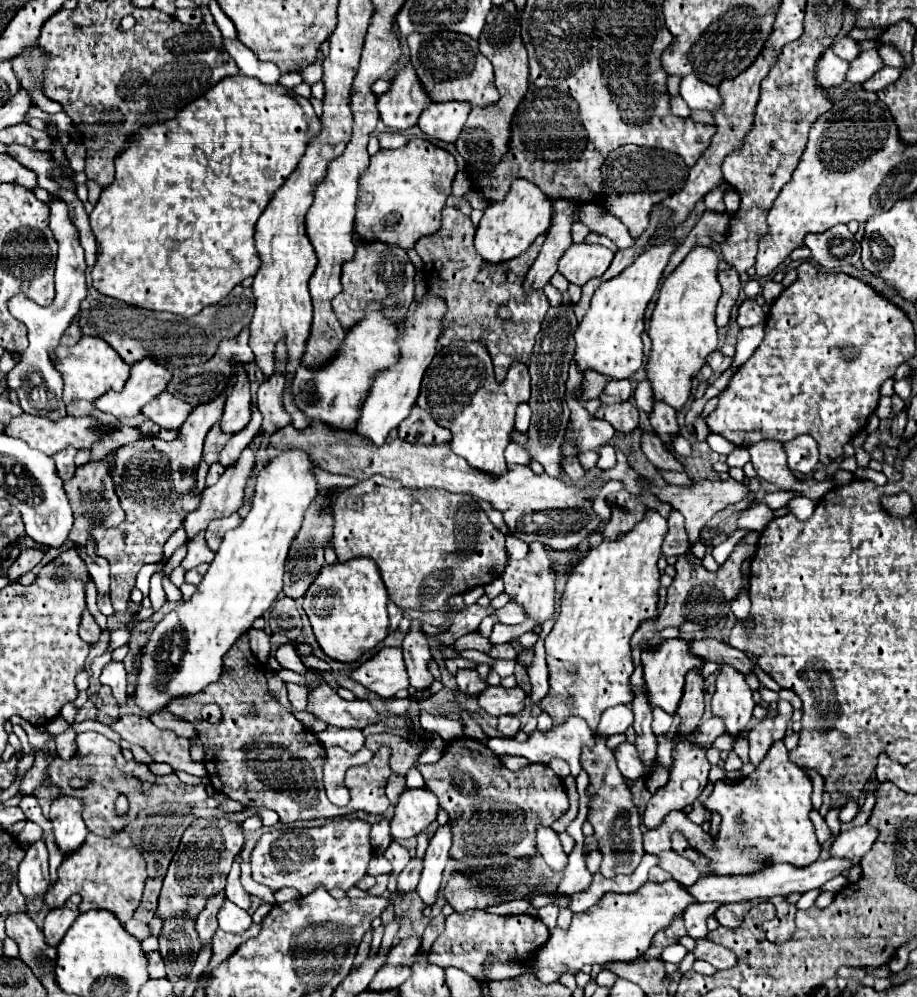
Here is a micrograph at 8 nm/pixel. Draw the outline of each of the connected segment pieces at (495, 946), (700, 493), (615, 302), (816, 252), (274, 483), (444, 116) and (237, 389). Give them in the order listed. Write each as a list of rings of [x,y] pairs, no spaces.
[[[468,912],[468,914],[450,914],[446,916],[444,932],[436,938],[430,948],[432,964],[440,968],[460,968],[476,978],[480,974],[480,966],[484,966],[484,958],[488,952],[500,954],[500,958],[524,958],[524,954],[532,954],[536,946],[542,946],[548,940],[548,928],[536,916],[528,914],[512,914],[500,916],[490,912]]]
[[[716,480],[716,482],[698,482],[692,490],[688,488],[678,488],[678,486],[666,486],[666,488],[658,488],[658,486],[652,486],[652,492],[656,492],[656,496],[662,500],[662,502],[668,502],[672,504],[672,508],[676,508],[685,519],[685,528],[690,540],[690,545],[698,542],[700,535],[700,528],[706,524],[706,520],[710,516],[714,516],[714,512],[726,508],[728,504],[736,504],[740,500],[744,500],[748,494],[750,494],[750,486],[746,482],[738,482],[738,480]]]
[[[666,238],[662,244],[650,246],[642,252],[628,268],[624,268],[618,276],[602,282],[592,296],[592,304],[580,326],[576,328],[576,354],[574,360],[580,370],[594,368],[600,374],[610,378],[630,378],[644,360],[642,352],[642,332],[644,332],[644,312],[658,290],[658,280],[672,256],[678,248],[676,238]]]
[[[846,224],[832,226],[822,234],[806,234],[804,244],[812,250],[812,258],[828,272],[836,272],[860,260],[860,244]]]
[[[286,450],[280,456],[272,458],[256,478],[256,490],[252,496],[252,508],[242,524],[234,530],[228,530],[216,558],[212,560],[208,572],[204,574],[198,590],[190,598],[190,602],[180,604],[170,614],[166,614],[154,628],[148,644],[144,646],[142,670],[136,680],[140,686],[140,702],[136,702],[146,716],[160,712],[172,698],[178,694],[196,694],[204,690],[204,686],[218,680],[222,672],[222,656],[230,650],[230,646],[238,640],[238,636],[246,634],[252,622],[262,616],[277,600],[283,588],[284,566],[290,552],[290,544],[300,532],[304,514],[308,506],[318,496],[318,484],[314,476],[314,462],[302,450]]]
[[[456,100],[444,102],[444,104],[430,102],[428,108],[422,112],[418,126],[430,138],[454,142],[464,126],[470,110],[472,110],[470,102],[456,102]]]
[[[240,368],[234,386],[228,392],[220,428],[224,434],[232,436],[240,432],[248,422],[250,422],[250,380],[248,380],[248,372]]]

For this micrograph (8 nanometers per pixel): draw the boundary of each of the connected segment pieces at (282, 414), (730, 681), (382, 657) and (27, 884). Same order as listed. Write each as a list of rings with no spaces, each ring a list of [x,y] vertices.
[[[276,372],[258,388],[258,406],[260,406],[260,412],[264,416],[260,430],[266,436],[292,422],[290,414],[284,410],[284,404],[282,404],[284,388],[286,388],[286,378],[276,374]]]
[[[724,664],[716,674],[716,692],[712,696],[712,712],[720,714],[726,722],[726,732],[738,736],[746,732],[752,718],[752,690],[746,684],[744,674],[734,666]]]
[[[382,648],[370,660],[362,662],[356,670],[352,670],[350,678],[356,680],[356,682],[360,682],[362,686],[366,686],[368,690],[372,690],[374,694],[378,694],[382,698],[394,698],[398,690],[408,688],[408,674],[406,674],[402,650],[400,648]]]
[[[38,840],[26,850],[26,856],[18,866],[18,886],[26,900],[30,900],[34,896],[42,896],[44,890],[48,890],[48,882],[48,850],[46,844]]]

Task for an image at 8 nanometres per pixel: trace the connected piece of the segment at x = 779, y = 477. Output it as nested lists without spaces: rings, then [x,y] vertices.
[[[764,440],[756,442],[746,448],[752,456],[752,464],[760,478],[772,482],[780,490],[802,494],[814,502],[818,502],[828,490],[832,490],[830,482],[818,482],[818,484],[806,484],[804,480],[796,478],[792,470],[786,464],[786,454],[782,450],[782,442],[776,440]]]

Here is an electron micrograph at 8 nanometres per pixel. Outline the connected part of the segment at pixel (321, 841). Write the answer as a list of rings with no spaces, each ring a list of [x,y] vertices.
[[[342,818],[336,820],[336,824],[308,828],[284,846],[274,844],[274,832],[266,832],[260,836],[250,864],[252,878],[270,886],[272,890],[290,886],[304,896],[310,894],[314,886],[324,884],[332,898],[344,898],[346,892],[366,876],[366,868],[372,856],[374,846],[370,844],[370,824],[360,818]]]

